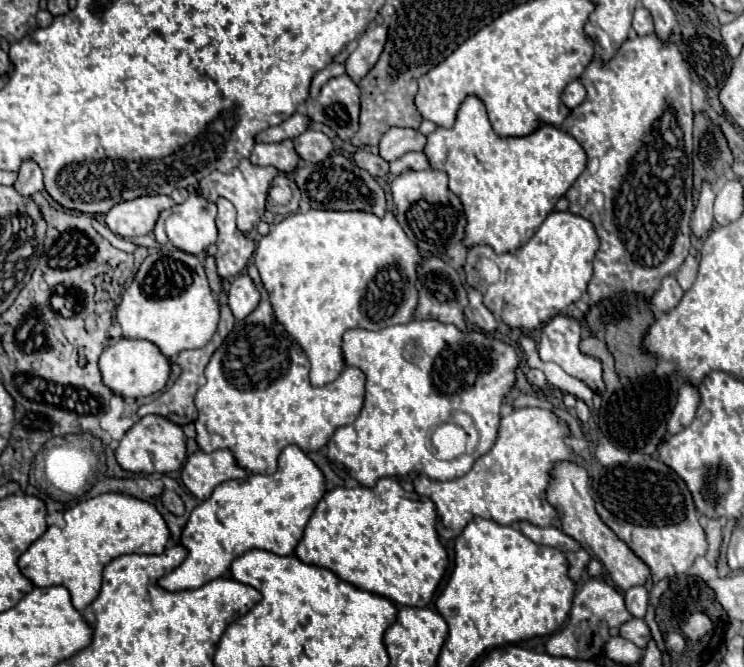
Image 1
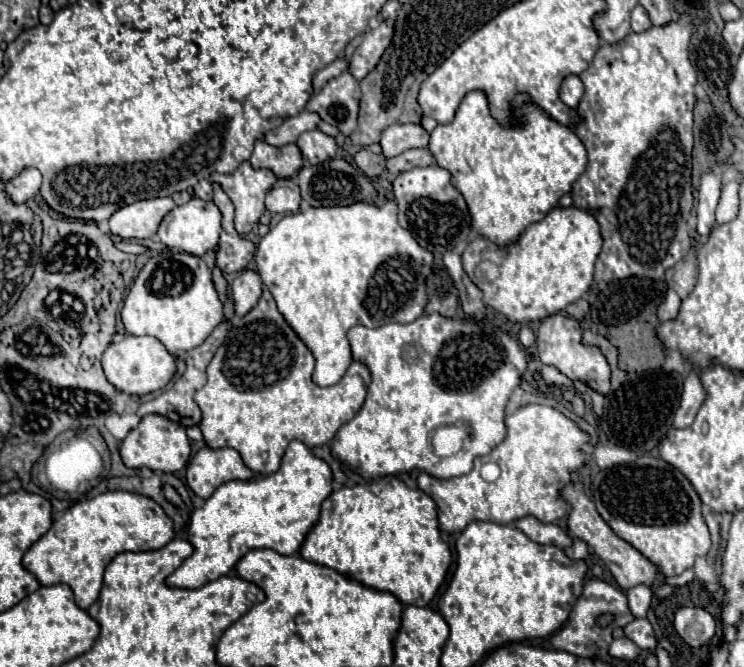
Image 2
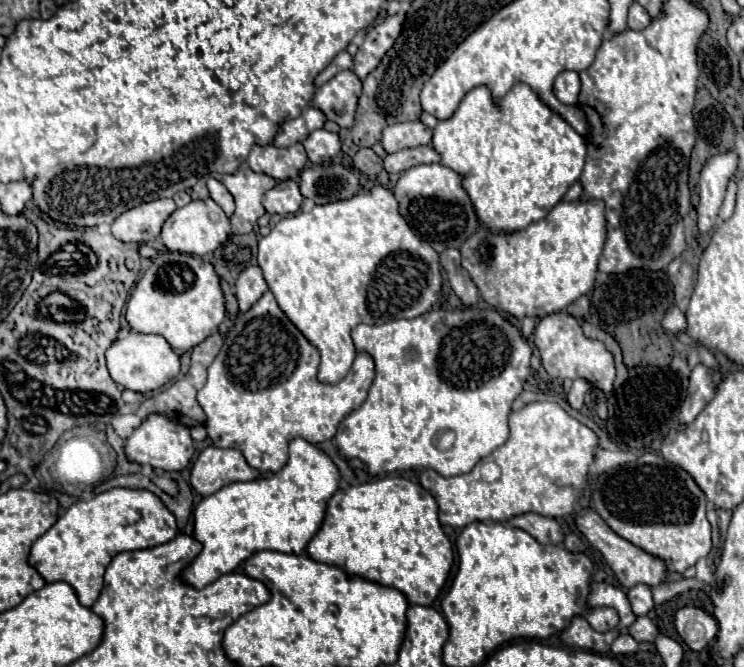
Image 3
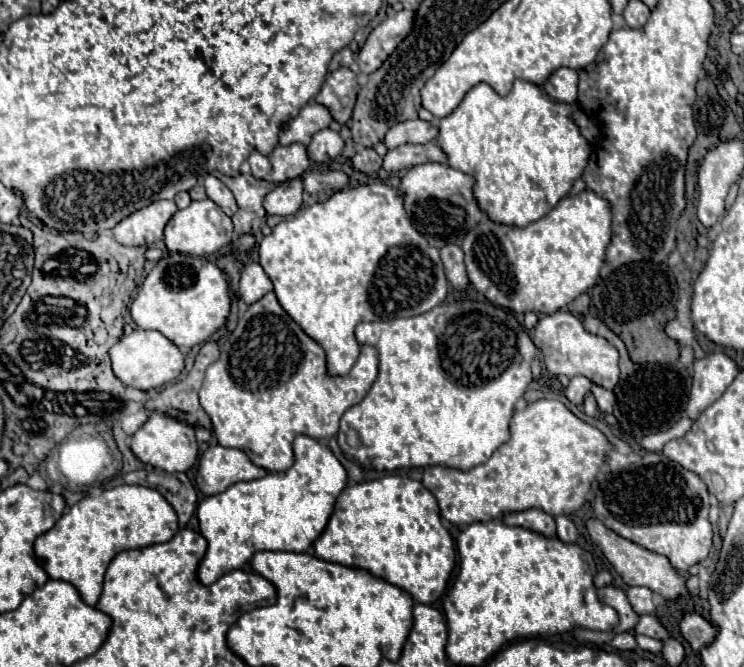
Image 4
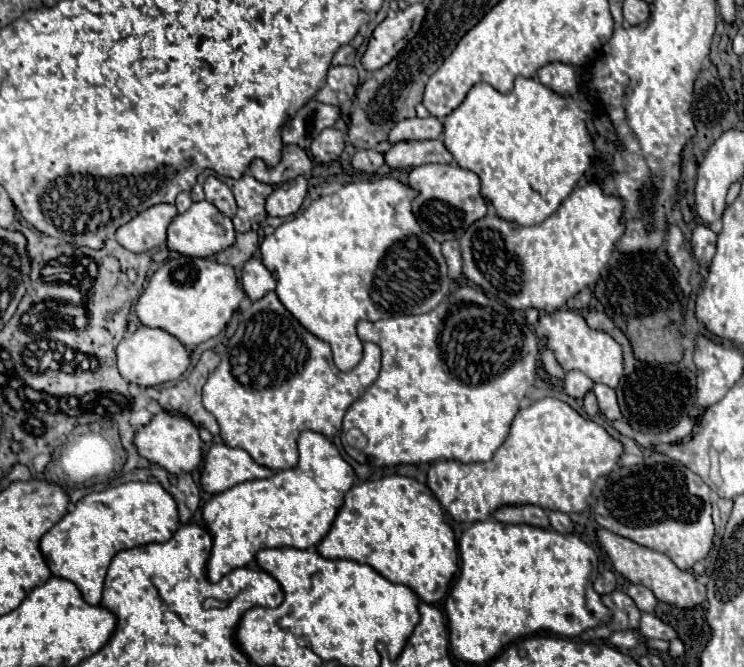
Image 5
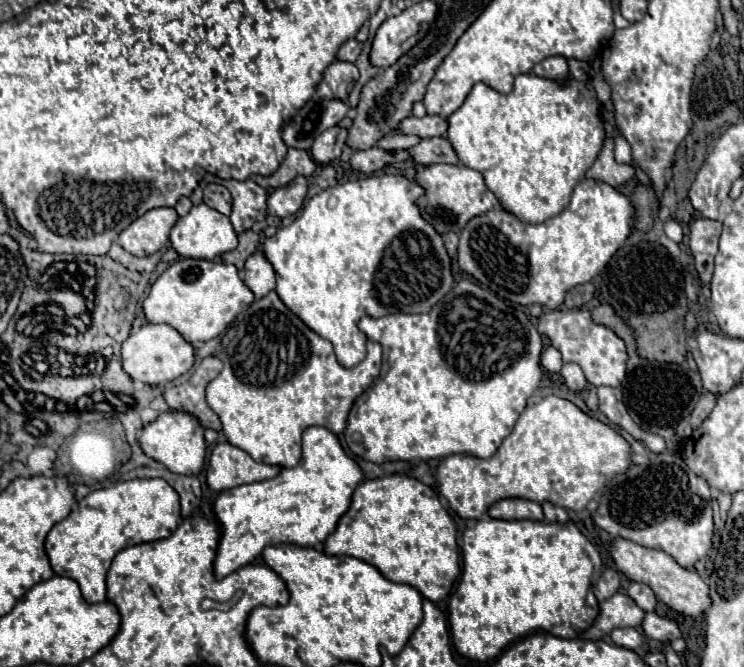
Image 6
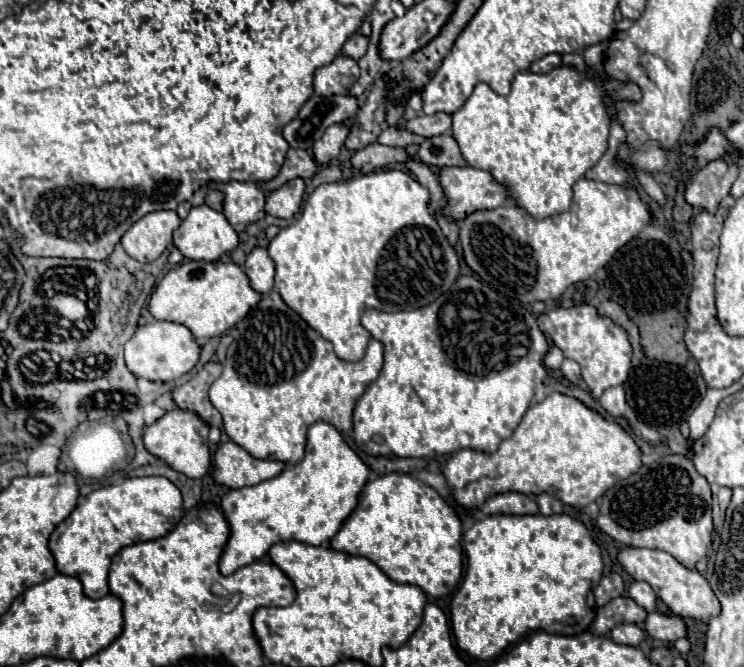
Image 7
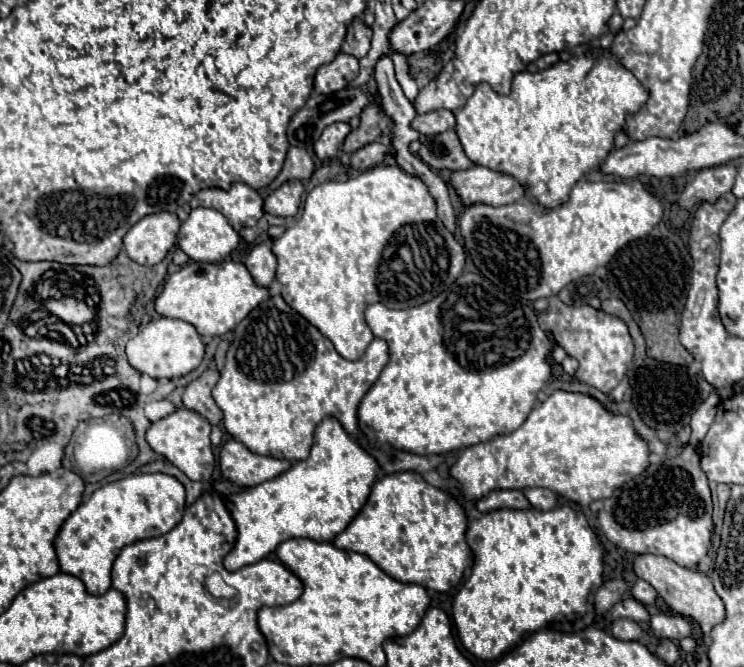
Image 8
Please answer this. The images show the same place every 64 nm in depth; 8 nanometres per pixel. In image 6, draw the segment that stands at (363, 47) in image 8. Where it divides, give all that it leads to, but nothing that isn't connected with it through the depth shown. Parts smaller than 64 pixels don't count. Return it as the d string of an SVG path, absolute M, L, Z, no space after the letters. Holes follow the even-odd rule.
M350 38L348 42L344 42L338 50L338 60L346 60L346 62L356 62L356 58L362 52L362 42L358 42L356 38Z

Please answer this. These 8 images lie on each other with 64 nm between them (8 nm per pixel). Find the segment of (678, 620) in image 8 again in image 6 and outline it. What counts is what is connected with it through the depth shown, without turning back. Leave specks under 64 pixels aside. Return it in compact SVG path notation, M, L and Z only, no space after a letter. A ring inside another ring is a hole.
M648 612L644 616L644 632L648 638L654 638L660 642L672 642L682 636L682 632L674 620L658 616L656 612Z

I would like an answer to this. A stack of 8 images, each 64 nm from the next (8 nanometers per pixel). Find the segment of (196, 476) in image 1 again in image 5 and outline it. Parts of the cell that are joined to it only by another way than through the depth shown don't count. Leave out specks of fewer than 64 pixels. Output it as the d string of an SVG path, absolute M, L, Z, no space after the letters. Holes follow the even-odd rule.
M214 444L206 456L200 484L206 492L218 494L240 482L268 478L272 474L270 468L256 464L248 452L226 444Z

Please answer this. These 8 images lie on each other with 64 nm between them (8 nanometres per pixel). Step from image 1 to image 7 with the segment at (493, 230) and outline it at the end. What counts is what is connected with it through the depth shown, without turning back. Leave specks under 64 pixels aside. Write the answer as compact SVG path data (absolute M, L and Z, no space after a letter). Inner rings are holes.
M562 64L546 74L518 72L508 96L492 92L488 84L478 84L464 106L452 114L452 136L470 166L490 172L494 180L512 188L514 198L520 200L518 206L534 218L554 216L570 208L574 182L584 178L586 170L592 168L608 150L608 130L612 122L606 106L608 96L612 102L636 102L642 92L636 84L628 80L612 80L608 74L596 74L590 66L586 66L586 70L576 70Z

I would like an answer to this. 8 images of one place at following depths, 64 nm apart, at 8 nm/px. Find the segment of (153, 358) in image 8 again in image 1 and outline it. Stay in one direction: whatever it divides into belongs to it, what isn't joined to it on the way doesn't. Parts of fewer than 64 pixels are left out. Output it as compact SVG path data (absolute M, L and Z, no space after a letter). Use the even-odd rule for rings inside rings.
M120 338L116 344L108 346L100 356L102 382L124 398L144 398L154 392L160 392L170 378L170 358L156 348L150 340L128 340Z

